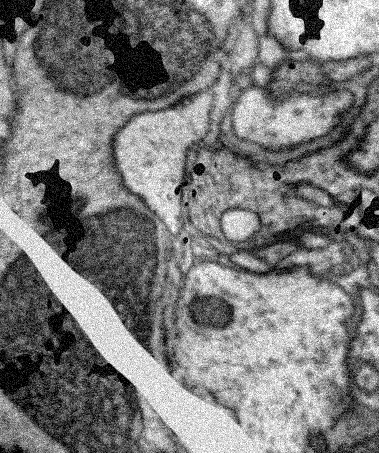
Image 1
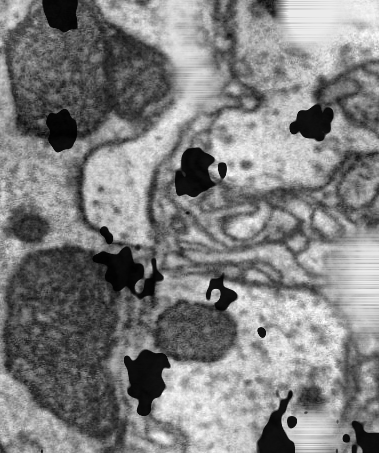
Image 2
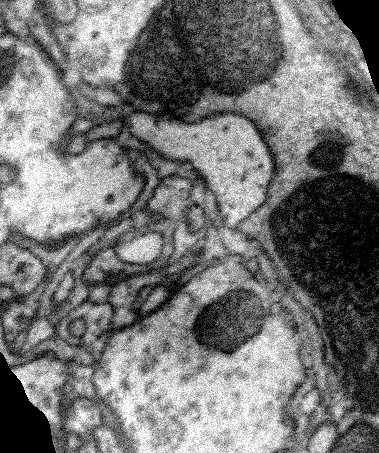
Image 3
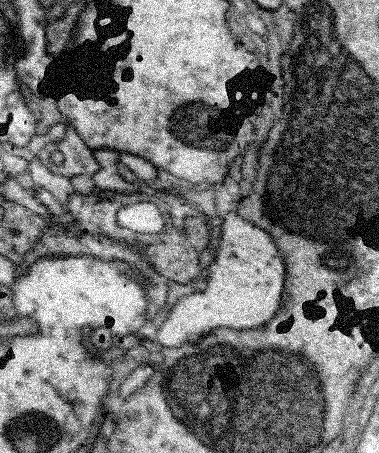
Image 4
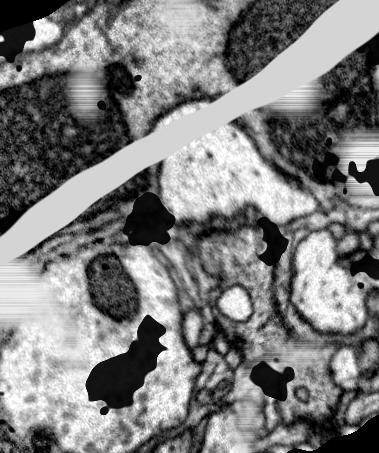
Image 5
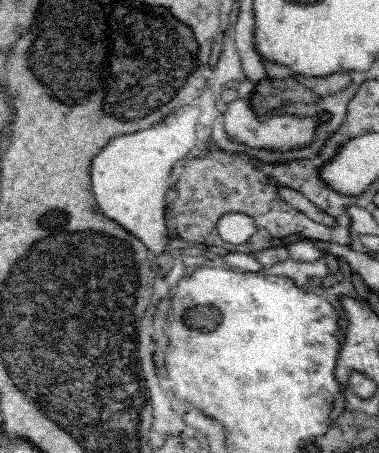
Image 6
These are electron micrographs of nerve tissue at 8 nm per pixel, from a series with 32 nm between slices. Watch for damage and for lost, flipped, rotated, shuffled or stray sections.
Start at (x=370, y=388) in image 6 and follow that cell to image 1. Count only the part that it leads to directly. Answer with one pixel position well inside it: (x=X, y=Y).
(x=366, y=376)

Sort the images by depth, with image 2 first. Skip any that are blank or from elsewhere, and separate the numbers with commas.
2, 3, 4, 5, 1, 6

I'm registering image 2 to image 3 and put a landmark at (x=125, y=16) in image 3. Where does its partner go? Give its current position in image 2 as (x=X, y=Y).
(x=147, y=11)

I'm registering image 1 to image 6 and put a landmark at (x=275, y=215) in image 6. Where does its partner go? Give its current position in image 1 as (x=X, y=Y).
(x=280, y=210)

